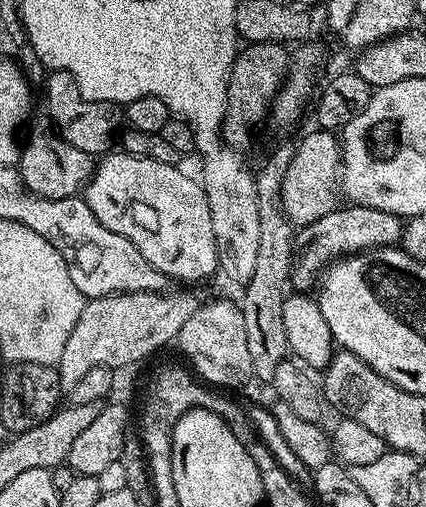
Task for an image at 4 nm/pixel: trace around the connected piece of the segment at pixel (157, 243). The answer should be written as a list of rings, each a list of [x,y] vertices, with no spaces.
[[[111,151],[99,161],[93,166],[84,200],[108,231],[124,235],[167,279],[202,281],[219,272],[208,199],[195,178],[194,182],[181,173],[178,165],[121,151]]]

